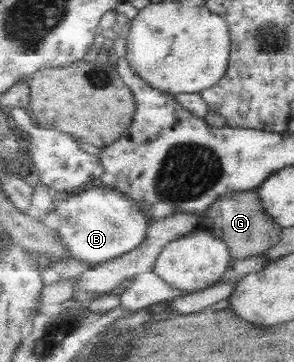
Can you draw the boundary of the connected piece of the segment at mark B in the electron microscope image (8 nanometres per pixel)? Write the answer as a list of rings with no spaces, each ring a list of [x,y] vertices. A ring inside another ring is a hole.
[[[101,183],[96,186],[98,188],[81,191],[68,200],[56,202],[55,210],[59,220],[56,229],[64,244],[67,244],[71,258],[87,262],[88,268],[137,249],[146,240],[153,220],[134,199],[124,195],[122,190]]]

